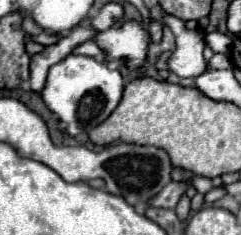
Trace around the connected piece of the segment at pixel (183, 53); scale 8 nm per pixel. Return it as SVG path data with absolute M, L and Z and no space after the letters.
M165 16L165 20L167 20L167 25L171 28L176 41L175 52L167 60L169 70L183 78L199 76L205 70L203 32L201 30L185 30L183 20L177 20L173 16Z

